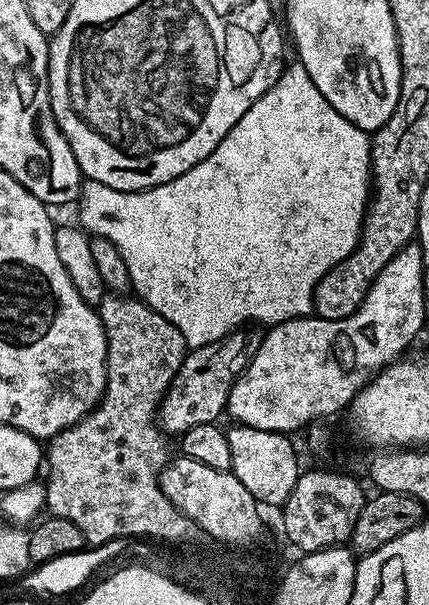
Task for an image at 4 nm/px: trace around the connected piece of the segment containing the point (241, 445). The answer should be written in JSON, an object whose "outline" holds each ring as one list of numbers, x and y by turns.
{"outline":[[236,424,230,427,227,430,227,444,231,444,232,474,262,507,284,507,295,488,297,477,303,472,303,466,297,463,297,450,292,442,294,439,290,435,267,432,263,428]]}

